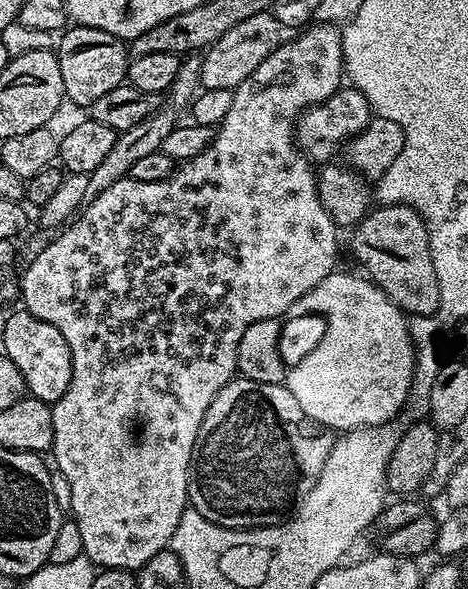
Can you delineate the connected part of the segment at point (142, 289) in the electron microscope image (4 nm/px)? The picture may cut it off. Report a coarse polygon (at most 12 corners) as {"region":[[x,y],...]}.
{"region":[[310,23],[20,274],[83,554],[169,548],[251,323],[338,268]]}

